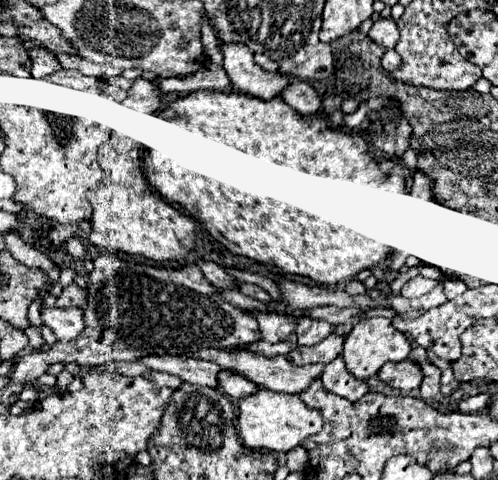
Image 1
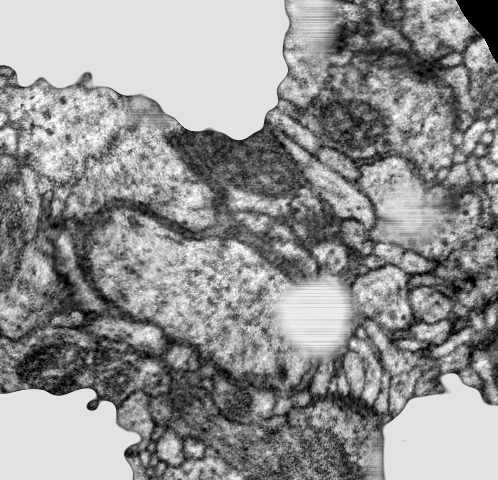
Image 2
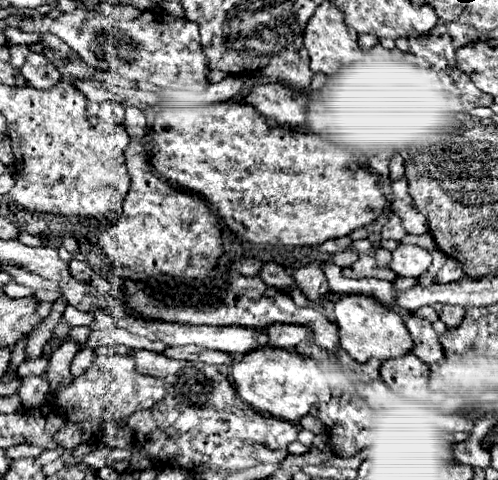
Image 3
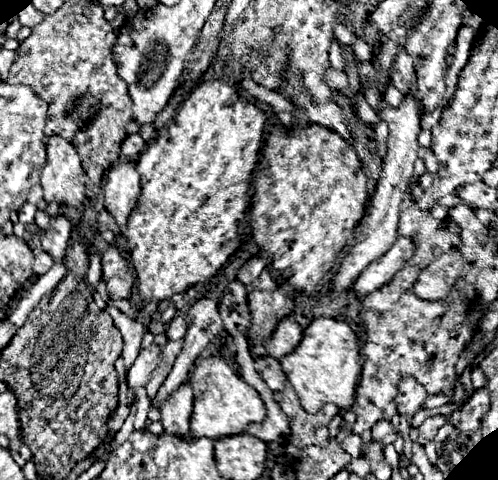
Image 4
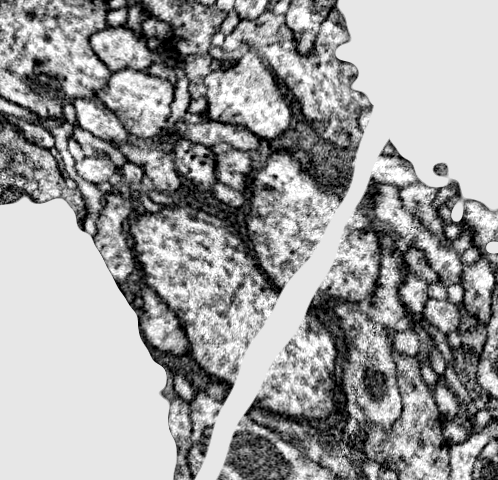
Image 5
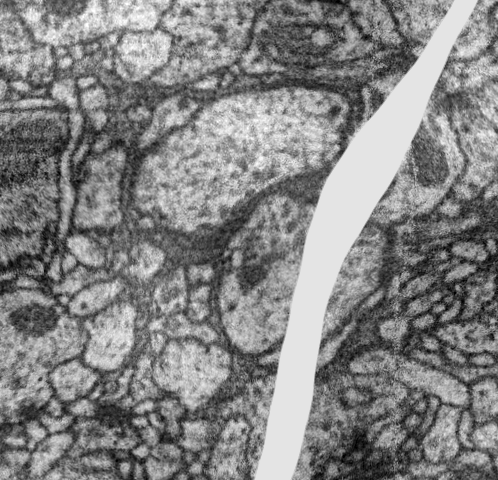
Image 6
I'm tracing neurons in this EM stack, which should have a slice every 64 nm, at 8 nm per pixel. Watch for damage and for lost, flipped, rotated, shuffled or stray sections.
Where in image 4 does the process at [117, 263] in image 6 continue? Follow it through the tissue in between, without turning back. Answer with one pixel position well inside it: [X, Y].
[178, 328]

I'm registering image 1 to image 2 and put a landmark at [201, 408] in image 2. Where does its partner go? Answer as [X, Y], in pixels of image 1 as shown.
[366, 90]

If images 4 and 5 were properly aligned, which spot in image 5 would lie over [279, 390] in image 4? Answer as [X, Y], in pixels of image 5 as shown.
[195, 97]

